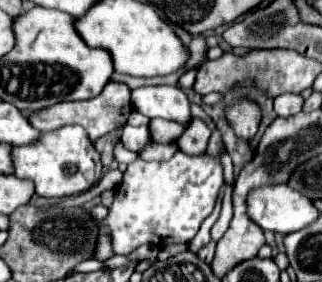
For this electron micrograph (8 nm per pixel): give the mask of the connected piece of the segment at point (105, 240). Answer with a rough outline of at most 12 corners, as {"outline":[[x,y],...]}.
{"outline":[[100,234],[93,257],[105,261],[113,255],[110,236]]}

